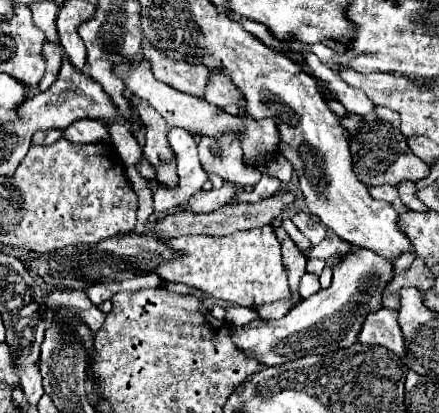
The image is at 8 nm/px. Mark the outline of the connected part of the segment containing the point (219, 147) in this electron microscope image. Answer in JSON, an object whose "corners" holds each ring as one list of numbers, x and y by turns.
{"corners":[[221,134,221,138,203,136,199,140,199,158,207,172,215,172,235,186,255,186,261,178,255,168,247,168,243,164,237,134]]}

